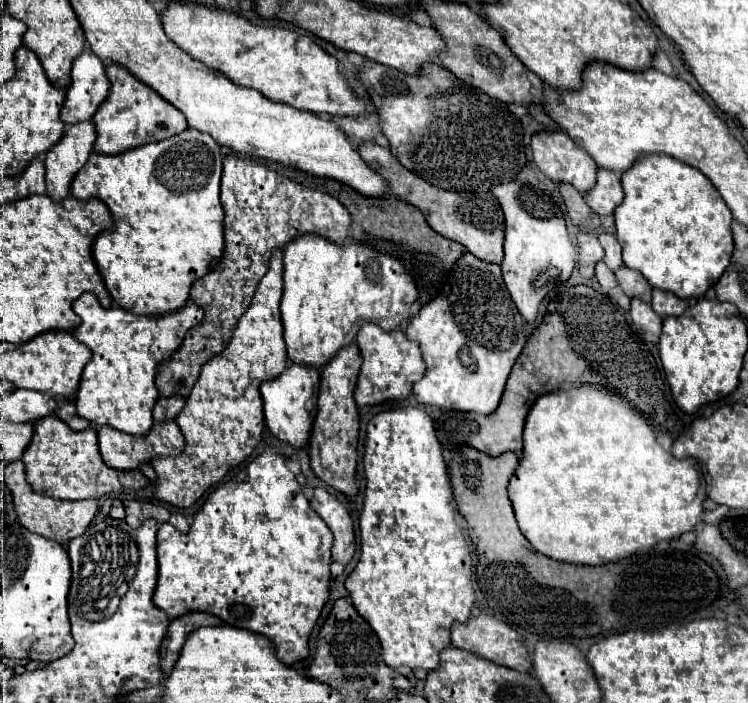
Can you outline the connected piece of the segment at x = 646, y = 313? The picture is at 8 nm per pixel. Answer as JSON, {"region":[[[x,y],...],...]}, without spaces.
{"region":[[[634,298],[632,308],[630,308],[630,316],[632,316],[636,330],[644,336],[644,340],[658,344],[658,338],[662,334],[662,318],[658,318],[658,314],[654,314],[652,306]]]}

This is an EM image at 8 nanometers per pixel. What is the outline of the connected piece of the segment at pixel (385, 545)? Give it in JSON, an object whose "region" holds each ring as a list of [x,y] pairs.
{"region":[[[392,408],[376,414],[366,428],[366,444],[364,444],[364,474],[366,474],[366,492],[364,492],[364,506],[360,512],[360,560],[356,568],[348,574],[346,578],[346,590],[352,598],[354,608],[366,618],[366,622],[372,626],[376,632],[380,646],[382,646],[382,658],[388,666],[400,668],[422,668],[422,670],[434,670],[438,666],[438,652],[450,644],[450,624],[454,620],[464,622],[470,616],[470,608],[474,604],[474,588],[472,588],[472,558],[470,558],[470,548],[466,544],[466,538],[462,534],[462,528],[456,522],[456,508],[454,508],[454,496],[446,472],[446,462],[442,458],[442,446],[436,438],[432,418],[422,410],[422,408]]]}

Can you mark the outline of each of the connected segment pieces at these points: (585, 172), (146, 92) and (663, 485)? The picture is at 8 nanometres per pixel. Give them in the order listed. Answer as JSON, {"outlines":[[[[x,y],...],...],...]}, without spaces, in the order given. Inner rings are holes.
{"outlines":[[[[538,132],[538,134],[534,134],[532,136],[532,152],[534,152],[534,164],[538,166],[538,170],[546,178],[550,178],[552,182],[572,184],[582,194],[586,194],[594,186],[598,166],[588,156],[586,150],[582,150],[580,146],[574,144],[574,140],[568,134],[564,134],[564,132]]],[[[116,62],[106,64],[108,80],[112,82],[112,90],[108,98],[98,106],[92,122],[96,126],[96,144],[94,150],[102,154],[120,154],[122,150],[130,150],[142,144],[166,140],[178,132],[184,132],[188,128],[186,116],[176,110],[170,102],[166,102],[156,90],[152,90],[148,84],[140,82],[132,72],[122,68]]],[[[572,388],[540,396],[524,426],[524,454],[508,486],[518,526],[542,554],[570,564],[600,566],[634,556],[702,524],[706,488],[694,460],[678,460],[658,442],[646,420],[606,388]]]]}

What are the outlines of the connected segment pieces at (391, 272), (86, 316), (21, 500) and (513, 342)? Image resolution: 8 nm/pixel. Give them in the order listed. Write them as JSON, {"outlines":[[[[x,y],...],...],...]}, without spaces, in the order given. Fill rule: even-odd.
{"outlines":[[[[300,234],[298,238],[294,238],[292,242],[288,242],[284,246],[284,296],[282,296],[282,304],[280,304],[280,312],[282,312],[282,322],[284,322],[284,340],[286,340],[286,348],[288,348],[288,358],[298,362],[298,364],[310,364],[310,366],[324,366],[326,360],[330,360],[342,346],[348,346],[358,328],[364,324],[364,322],[376,322],[380,328],[384,330],[394,330],[400,326],[400,322],[408,316],[410,312],[410,306],[416,302],[418,298],[418,292],[416,292],[416,284],[412,280],[412,276],[406,272],[404,268],[404,262],[394,258],[394,256],[388,256],[388,254],[382,254],[378,252],[376,248],[370,248],[370,244],[366,242],[356,242],[356,240],[346,240],[344,244],[336,244],[320,234]]],[[[84,292],[72,308],[82,318],[74,336],[92,350],[92,360],[86,364],[76,392],[76,412],[100,426],[110,424],[134,436],[148,434],[154,424],[152,408],[158,400],[154,384],[158,362],[166,360],[182,344],[184,334],[202,320],[202,308],[188,300],[174,312],[142,316],[118,306],[104,308],[90,292]]],[[[20,460],[10,462],[6,466],[6,484],[14,496],[14,510],[18,516],[18,522],[28,528],[30,532],[36,532],[44,538],[56,540],[60,544],[70,542],[76,536],[82,536],[88,528],[88,524],[94,520],[96,512],[98,512],[98,500],[54,500],[48,496],[38,496],[32,492],[30,484],[26,482],[26,474],[24,474],[24,464]]],[[[464,254],[454,264],[452,274],[448,276],[446,286],[442,288],[442,294],[436,296],[432,302],[428,302],[410,320],[410,326],[406,328],[406,336],[420,344],[422,358],[426,362],[424,378],[416,382],[412,388],[416,400],[428,406],[436,406],[440,410],[478,412],[484,416],[492,414],[498,408],[510,370],[526,344],[524,320],[504,286],[500,266],[482,262],[472,254]]]]}

